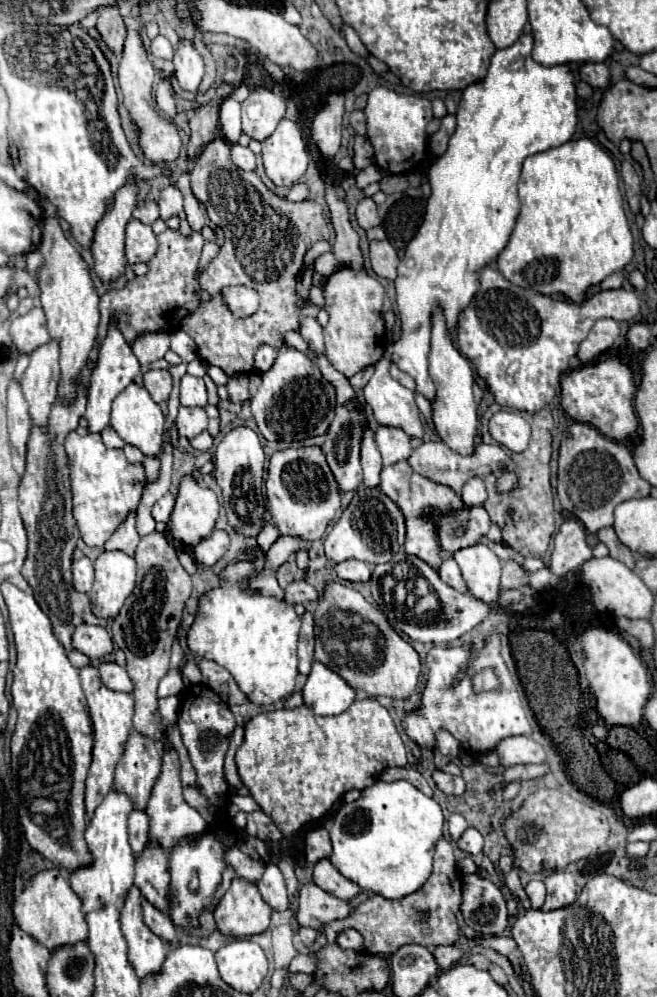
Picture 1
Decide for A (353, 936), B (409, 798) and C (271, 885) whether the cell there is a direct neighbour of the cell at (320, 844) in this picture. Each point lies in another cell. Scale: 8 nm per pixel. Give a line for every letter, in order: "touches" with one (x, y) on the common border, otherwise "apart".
A: apart
B: touches (330, 842)
C: apart

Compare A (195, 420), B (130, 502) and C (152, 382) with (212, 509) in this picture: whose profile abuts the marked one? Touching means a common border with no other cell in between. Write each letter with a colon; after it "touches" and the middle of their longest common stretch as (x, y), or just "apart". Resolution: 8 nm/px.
A: apart
B: apart
C: apart

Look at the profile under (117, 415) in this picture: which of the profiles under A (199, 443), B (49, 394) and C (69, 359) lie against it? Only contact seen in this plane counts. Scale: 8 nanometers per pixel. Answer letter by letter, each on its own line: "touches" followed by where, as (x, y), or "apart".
A: apart
B: apart
C: apart

